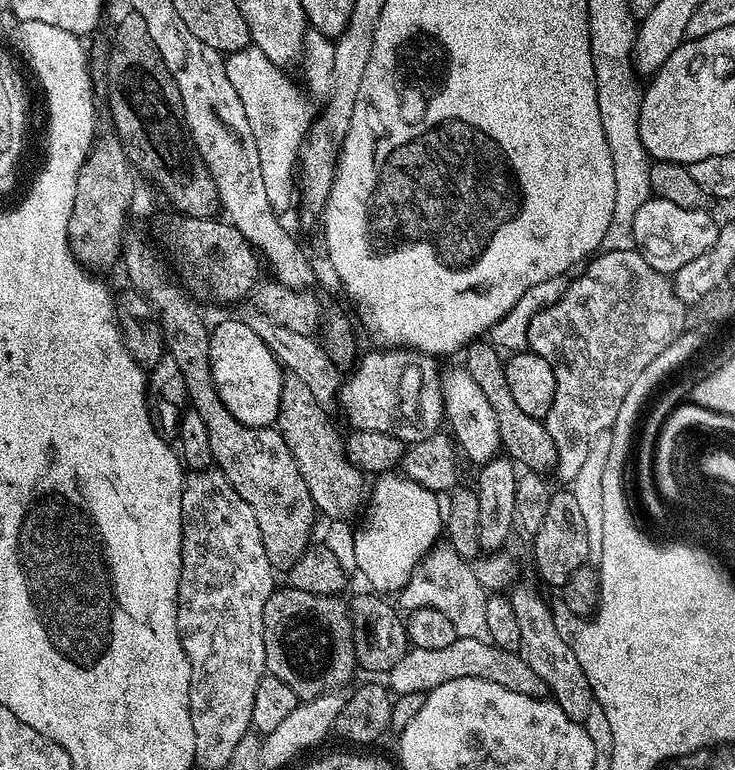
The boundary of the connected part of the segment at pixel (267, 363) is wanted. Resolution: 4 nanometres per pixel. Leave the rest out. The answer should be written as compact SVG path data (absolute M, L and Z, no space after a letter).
M243 319L222 321L217 328L209 331L208 337L212 384L226 410L230 410L230 414L246 426L273 427L285 377L280 361Z

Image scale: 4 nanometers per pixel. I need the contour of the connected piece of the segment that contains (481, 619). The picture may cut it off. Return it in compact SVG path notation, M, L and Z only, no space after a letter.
M436 546L413 570L404 588L399 590L398 604L404 610L439 610L441 614L446 614L446 618L450 618L457 637L490 641L490 629L486 623L486 602L489 595L490 592L475 576L475 570L469 561L463 560L453 548Z

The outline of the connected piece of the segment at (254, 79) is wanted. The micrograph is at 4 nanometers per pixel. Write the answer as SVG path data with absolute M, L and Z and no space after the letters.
M244 52L231 53L224 61L224 69L246 110L247 129L258 150L262 182L266 182L266 198L270 198L273 208L280 210L284 204L284 187L294 180L294 165L302 144L300 111L304 104L300 101L299 90L280 73L283 71L277 65L264 55L248 55Z

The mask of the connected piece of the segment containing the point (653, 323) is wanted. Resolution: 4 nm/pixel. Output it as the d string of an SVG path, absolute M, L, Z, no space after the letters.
M635 247L601 251L593 255L583 268L584 273L567 285L557 301L536 312L528 330L527 347L546 358L554 370L554 402L542 421L557 451L554 472L564 482L572 481L578 470L582 470L594 438L615 425L618 410L622 410L630 386L651 369L654 360L685 332L688 324L688 308L675 296L673 281L665 273L654 270Z

